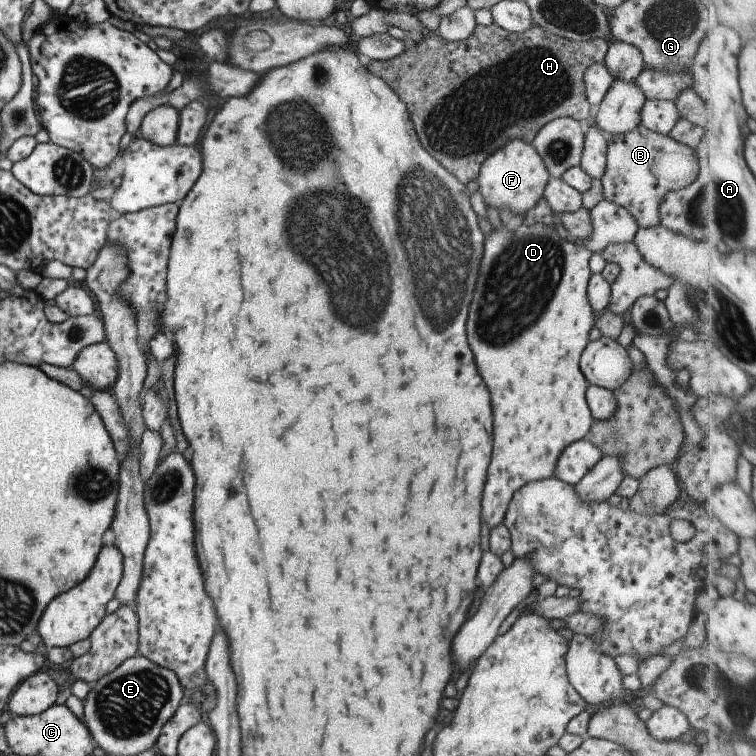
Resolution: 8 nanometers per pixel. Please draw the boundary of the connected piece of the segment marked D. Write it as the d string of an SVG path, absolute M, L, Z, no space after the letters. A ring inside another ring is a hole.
M537 221L532 224L526 224L525 222L513 231L508 231L502 225L497 229L491 226L489 234L486 237L483 236L483 258L481 258L481 266L479 266L471 306L469 306L469 318L467 318L467 340L469 340L469 348L473 352L475 364L479 368L479 374L481 374L481 378L483 378L487 390L489 390L491 408L493 408L493 452L491 452L491 462L489 462L489 468L487 468L483 500L481 500L481 520L483 520L483 524L487 524L487 528L495 528L495 526L502 524L505 510L507 510L513 492L516 492L523 484L533 480L553 477L555 462L557 462L561 450L571 442L586 437L589 426L591 426L592 416L585 402L585 388L588 384L578 365L579 356L581 356L581 352L583 352L583 348L588 342L589 330L594 325L591 304L589 304L586 296L586 286L590 277L587 261L591 254L592 252L584 246L584 243L575 244L569 237L559 236L555 227L551 223L546 224L544 221Z

